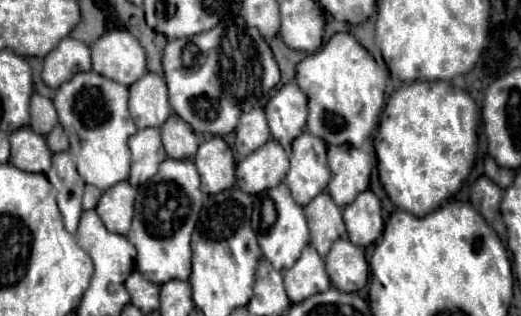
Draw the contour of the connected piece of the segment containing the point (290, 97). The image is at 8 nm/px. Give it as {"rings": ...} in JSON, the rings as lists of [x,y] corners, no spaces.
{"rings":[[[296,82],[284,84],[266,104],[266,118],[272,136],[290,152],[290,144],[304,132],[308,116],[308,96],[300,92]]]}

